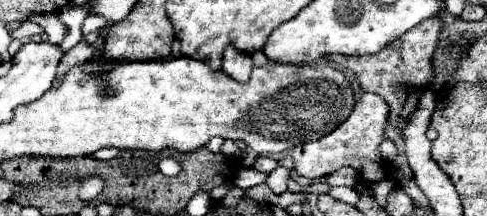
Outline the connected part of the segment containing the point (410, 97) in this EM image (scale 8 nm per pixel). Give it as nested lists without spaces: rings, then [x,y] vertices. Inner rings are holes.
[[[431,17],[431,19],[423,21],[421,25],[417,25],[415,29],[407,31],[403,37],[399,37],[397,41],[393,41],[391,45],[387,45],[383,51],[379,51],[375,55],[363,55],[363,57],[331,55],[331,57],[325,57],[327,61],[335,63],[335,67],[351,73],[363,91],[377,93],[387,101],[389,117],[387,117],[385,137],[391,139],[399,149],[399,155],[397,155],[397,159],[393,163],[393,171],[391,171],[391,177],[397,179],[399,183],[413,179],[413,173],[411,173],[411,167],[409,167],[409,161],[407,161],[407,155],[403,149],[403,125],[407,125],[407,117],[411,117],[415,107],[419,107],[419,97],[423,95],[425,87],[429,87],[429,83],[433,81],[435,71],[433,71],[431,63],[433,63],[433,53],[439,47],[441,31],[443,31],[441,19]]]

